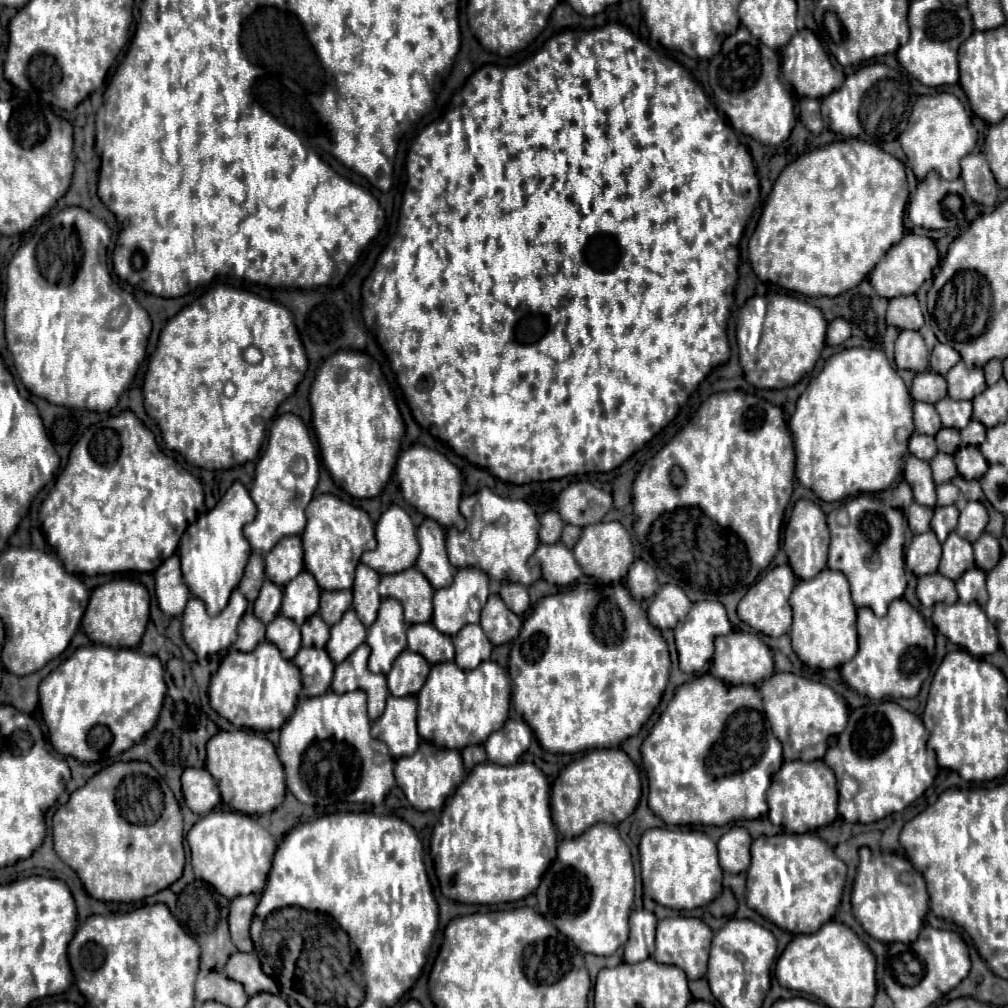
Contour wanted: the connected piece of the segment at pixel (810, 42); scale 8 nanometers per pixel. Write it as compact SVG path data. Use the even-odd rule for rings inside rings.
M807 28L799 30L791 38L787 48L783 48L783 66L781 66L781 70L783 70L783 78L795 88L795 92L799 96L805 96L805 98L823 98L823 96L831 94L835 88L841 86L827 52L823 50L817 36Z

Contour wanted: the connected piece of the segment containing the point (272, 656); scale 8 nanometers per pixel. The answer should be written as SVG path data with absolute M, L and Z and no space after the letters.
M259 642L253 652L231 650L211 676L209 704L219 716L227 718L237 728L251 728L257 732L277 730L291 716L301 690L299 668L283 660L281 652L271 642Z

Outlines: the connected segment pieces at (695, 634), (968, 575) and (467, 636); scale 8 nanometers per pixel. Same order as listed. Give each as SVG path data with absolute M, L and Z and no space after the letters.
M711 600L695 602L691 612L687 614L687 618L675 626L675 644L677 644L677 652L679 652L681 670L687 674L699 672L713 656L715 636L723 636L729 632L731 632L731 622L729 622L727 612L725 612L721 602L711 602Z
M979 568L967 570L957 582L957 592L961 602L971 602L975 600L979 606L985 606L987 602L987 588L985 588L985 572Z
M479 624L463 626L455 636L455 664L463 670L477 668L483 660L489 660L493 644L487 640L483 628Z

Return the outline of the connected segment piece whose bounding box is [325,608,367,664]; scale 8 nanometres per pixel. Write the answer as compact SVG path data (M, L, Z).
M349 608L343 618L339 620L339 624L331 626L331 638L325 646L325 650L329 652L331 660L335 664L343 662L351 652L355 652L355 648L359 644L363 644L367 638L367 628L361 624L361 620L357 618L355 610Z

